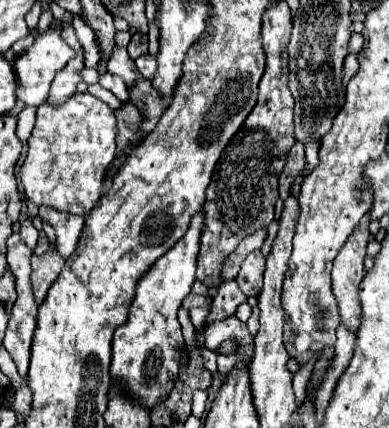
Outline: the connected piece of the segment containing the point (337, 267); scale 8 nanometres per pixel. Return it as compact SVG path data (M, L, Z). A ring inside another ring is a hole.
M369 213L361 217L359 225L347 239L341 253L335 257L333 265L333 293L339 301L341 323L351 331L357 331L361 325L361 305L357 301L357 289L361 277L365 275L363 259L369 243Z

